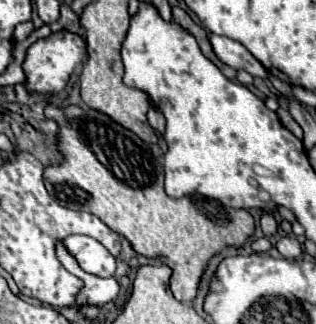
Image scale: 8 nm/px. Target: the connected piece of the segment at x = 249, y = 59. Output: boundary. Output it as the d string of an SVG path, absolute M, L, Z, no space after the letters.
M210 35L210 43L212 49L216 53L216 57L234 67L234 69L244 69L248 71L252 77L266 77L268 71L262 67L262 63L258 63L258 59L238 41L230 39L230 37L222 37L222 35Z

